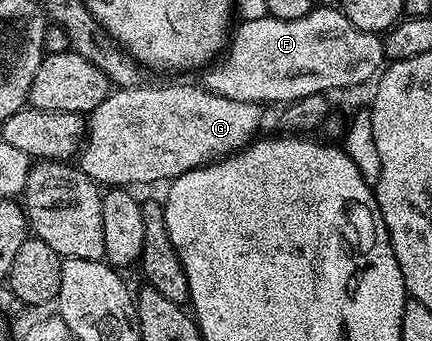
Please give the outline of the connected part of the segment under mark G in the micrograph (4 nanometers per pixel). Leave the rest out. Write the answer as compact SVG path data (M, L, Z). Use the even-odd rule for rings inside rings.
M201 84L194 85L142 85L137 87L118 87L106 96L99 105L94 108L93 113L88 117L88 132L84 138L84 144L77 154L76 165L83 173L102 187L135 187L134 185L150 185L153 181L163 181L169 183L174 178L184 175L193 169L199 169L201 165L208 165L212 161L217 161L223 157L229 157L231 153L237 153L246 148L251 141L255 140L258 128L262 125L261 104L252 101L237 101L228 99L224 95L210 93L207 89L202 88Z

